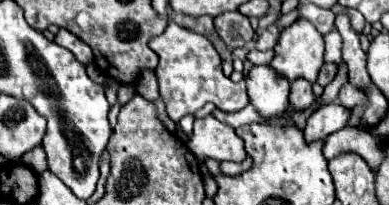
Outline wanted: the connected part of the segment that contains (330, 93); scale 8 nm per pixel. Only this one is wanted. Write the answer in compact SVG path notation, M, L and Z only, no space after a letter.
M342 64L342 70L338 70L336 78L332 80L332 84L328 84L328 86L324 88L324 94L320 96L320 106L326 106L326 104L336 102L338 90L340 90L342 84L346 84L346 64Z

